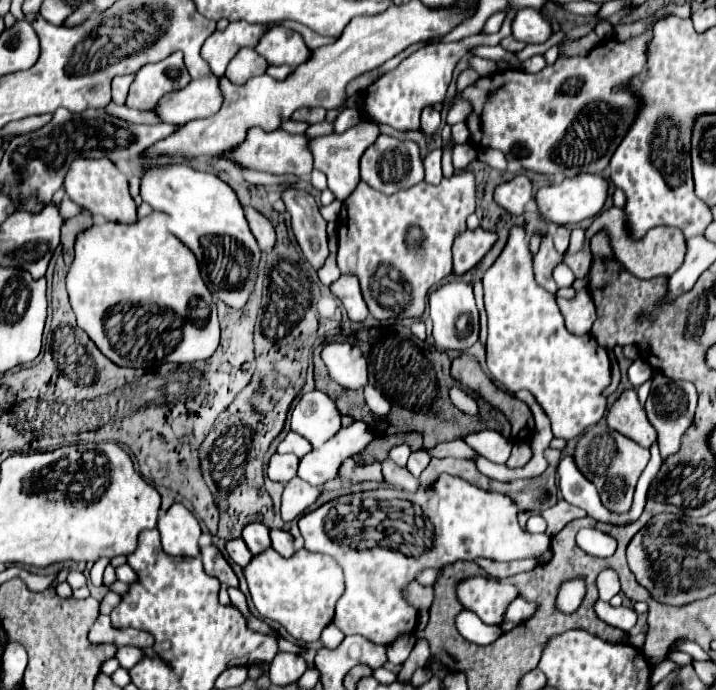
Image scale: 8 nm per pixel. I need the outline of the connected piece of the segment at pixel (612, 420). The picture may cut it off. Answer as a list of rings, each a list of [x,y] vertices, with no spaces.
[[[625,391],[607,413],[607,423],[617,433],[633,439],[641,447],[651,447],[657,443],[657,433],[649,423],[643,405],[637,399],[635,391]]]

